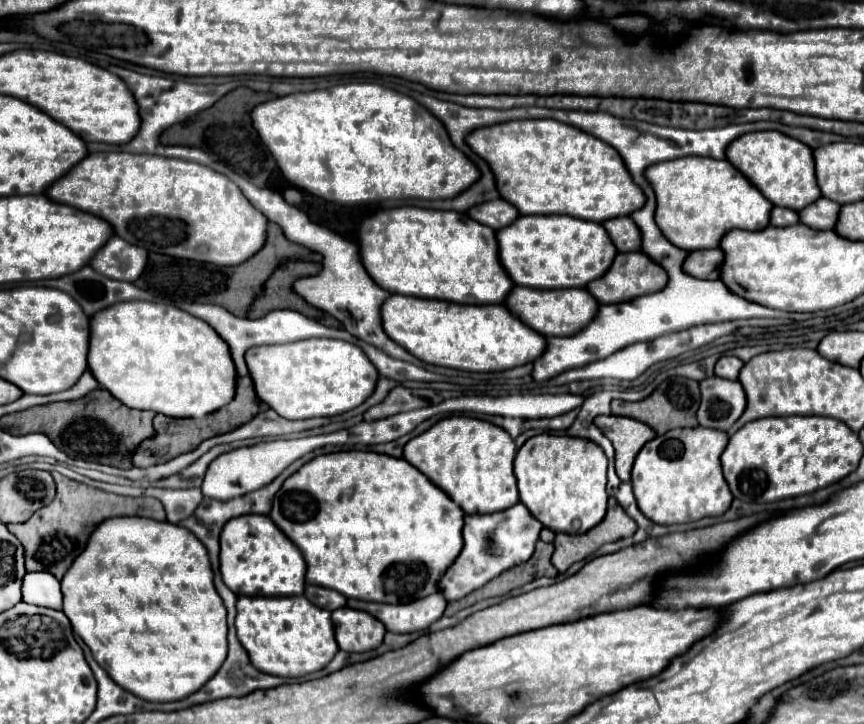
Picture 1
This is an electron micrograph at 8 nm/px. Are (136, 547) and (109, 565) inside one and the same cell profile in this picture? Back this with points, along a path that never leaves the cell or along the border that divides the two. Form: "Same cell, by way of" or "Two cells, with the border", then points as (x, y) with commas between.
Same cell, by way of (112, 554)

